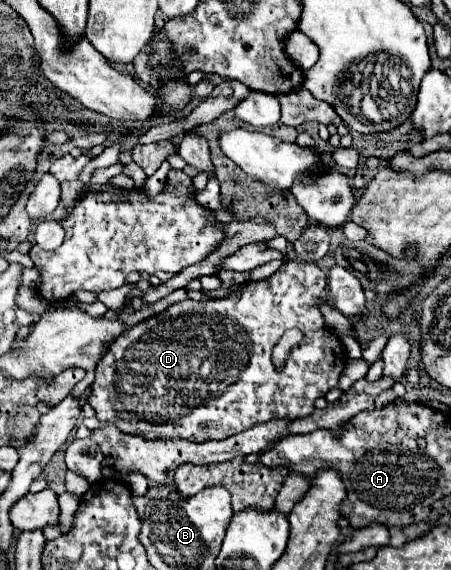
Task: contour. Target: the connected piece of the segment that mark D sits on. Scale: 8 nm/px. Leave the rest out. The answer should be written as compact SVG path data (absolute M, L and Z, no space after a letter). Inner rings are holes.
M288 260L270 280L248 282L226 298L176 302L164 312L138 322L112 342L110 350L96 366L96 378L92 382L88 404L92 400L92 408L96 410L96 418L100 422L110 422L126 434L136 434L148 440L170 436L192 442L224 440L272 418L308 416L314 412L314 400L336 388L346 362L344 346L340 346L338 336L326 328L318 302L332 302L326 274L316 264L300 260ZM290 328L302 330L304 340L290 350L284 360L284 368L278 370L272 364L272 348L282 338L284 330ZM336 352L340 352L340 374ZM202 404L208 404L208 408L198 410L196 414L196 408Z

